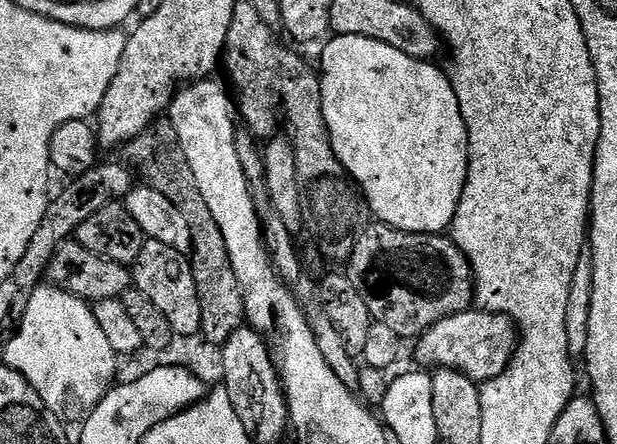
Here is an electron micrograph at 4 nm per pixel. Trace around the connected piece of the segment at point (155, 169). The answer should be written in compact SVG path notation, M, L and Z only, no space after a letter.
M169 120L153 122L147 130L140 132L140 136L126 143L124 153L127 158L125 161L133 167L137 177L145 185L160 192L160 196L168 196L168 200L180 208L184 220L188 220L188 228L192 228L192 265L196 276L196 292L200 296L202 309L201 334L212 344L225 346L232 332L236 332L246 322L244 296L236 280L232 260L228 260L224 236L216 220L212 220L212 211L208 209L204 196L200 196L200 187L196 185L196 176L192 176L192 168L188 168L188 156L184 156L184 148L180 148L176 128Z

